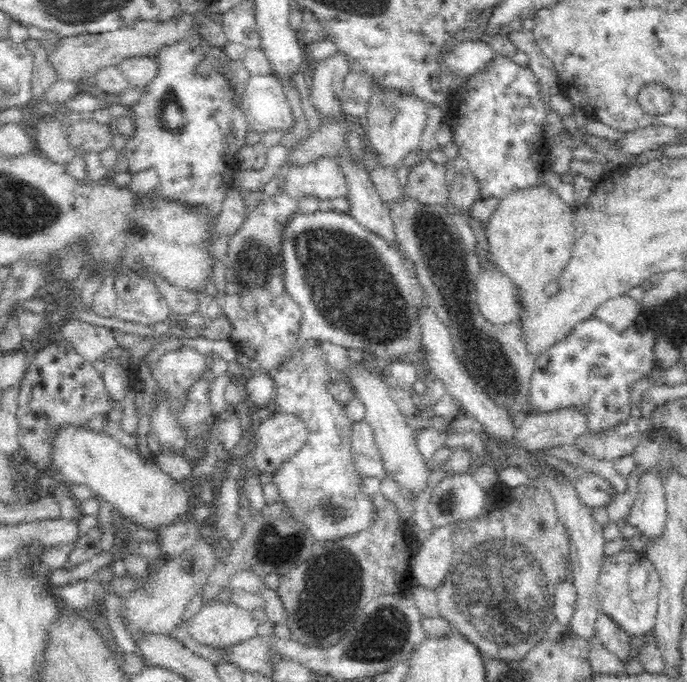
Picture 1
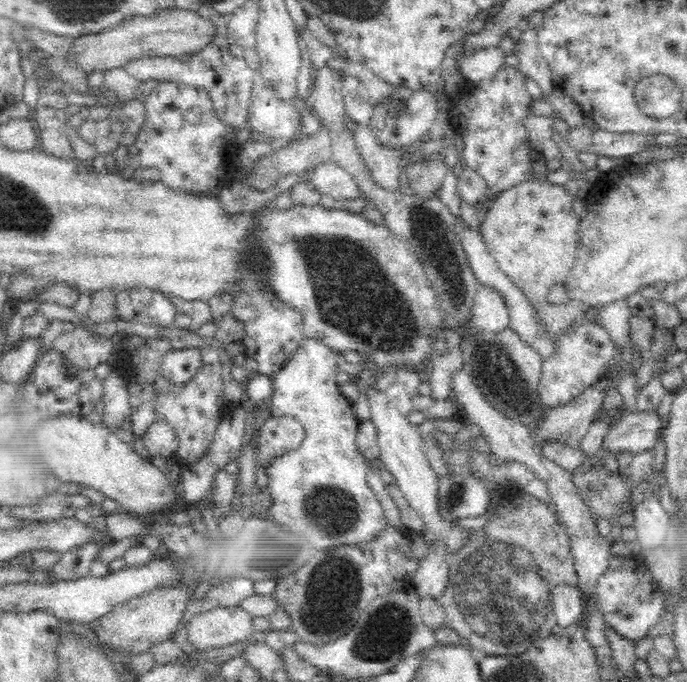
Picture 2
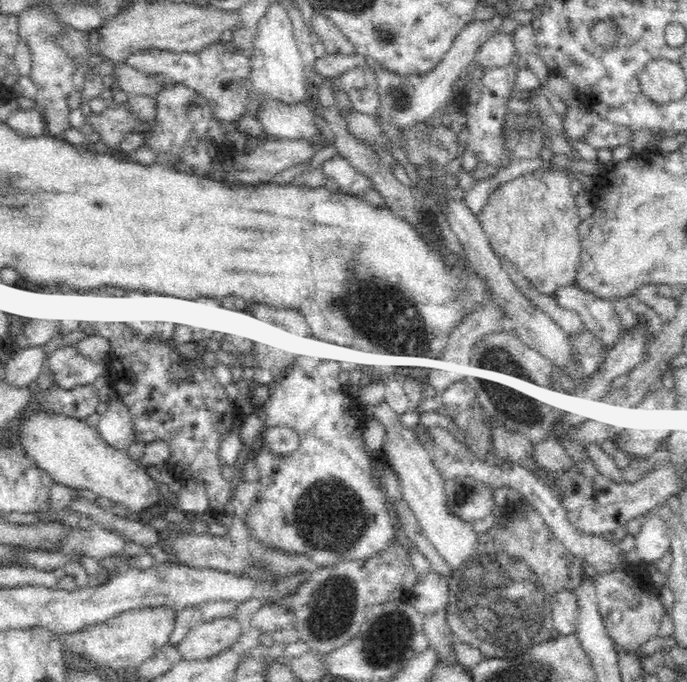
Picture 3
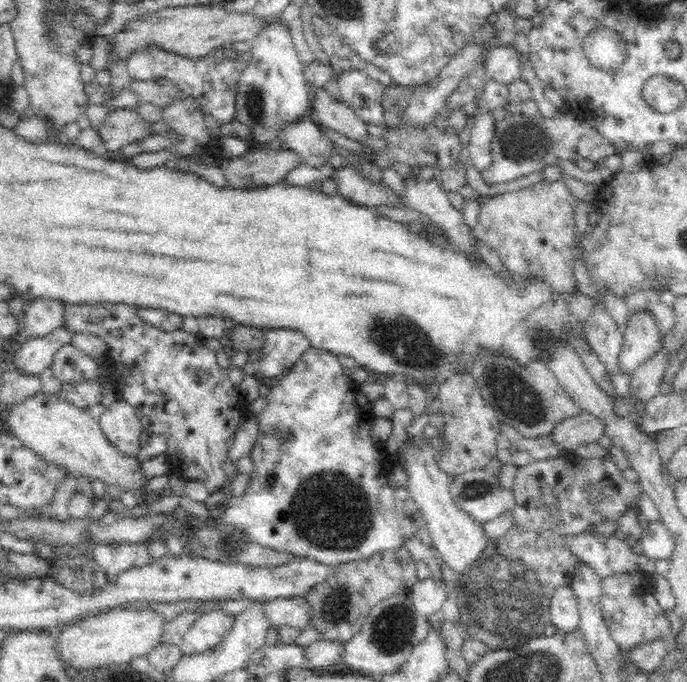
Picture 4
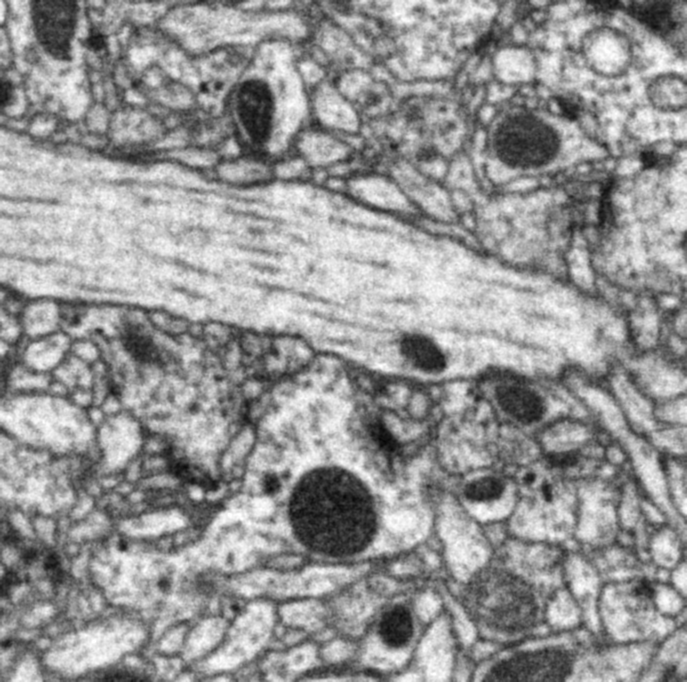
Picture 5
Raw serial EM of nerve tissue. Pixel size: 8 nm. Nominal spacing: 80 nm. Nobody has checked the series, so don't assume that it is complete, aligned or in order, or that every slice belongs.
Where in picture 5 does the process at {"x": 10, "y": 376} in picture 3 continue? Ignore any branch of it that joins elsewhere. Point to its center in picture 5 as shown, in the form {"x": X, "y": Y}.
{"x": 45, "y": 354}

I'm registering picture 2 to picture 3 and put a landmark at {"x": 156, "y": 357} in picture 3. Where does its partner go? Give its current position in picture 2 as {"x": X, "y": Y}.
{"x": 158, "y": 347}

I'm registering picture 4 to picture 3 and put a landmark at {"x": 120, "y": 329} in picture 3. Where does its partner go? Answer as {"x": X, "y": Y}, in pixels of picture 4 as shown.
{"x": 122, "y": 319}

